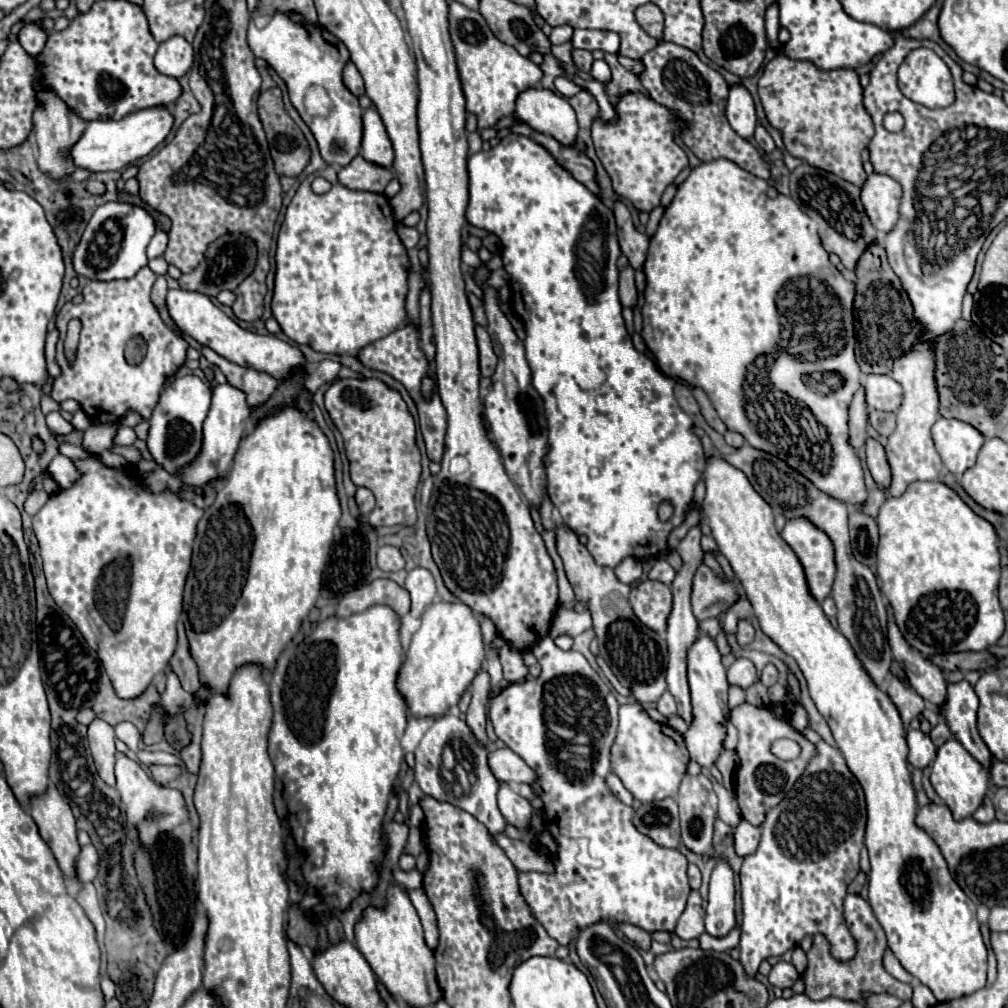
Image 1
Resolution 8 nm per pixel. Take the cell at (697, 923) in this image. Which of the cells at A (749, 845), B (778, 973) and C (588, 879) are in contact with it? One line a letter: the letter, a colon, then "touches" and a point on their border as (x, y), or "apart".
A: apart
B: apart
C: touches (682, 911)

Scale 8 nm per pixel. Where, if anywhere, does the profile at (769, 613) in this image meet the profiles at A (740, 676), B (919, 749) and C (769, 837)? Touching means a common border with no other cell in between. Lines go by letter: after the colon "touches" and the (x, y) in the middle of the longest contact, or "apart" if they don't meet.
A: apart
B: touches (907, 749)
C: touches (861, 789)

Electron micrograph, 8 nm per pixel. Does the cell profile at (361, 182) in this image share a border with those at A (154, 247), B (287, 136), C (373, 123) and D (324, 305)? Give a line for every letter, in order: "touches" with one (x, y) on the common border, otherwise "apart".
A: apart
B: apart
C: touches (374, 163)
D: touches (354, 189)

